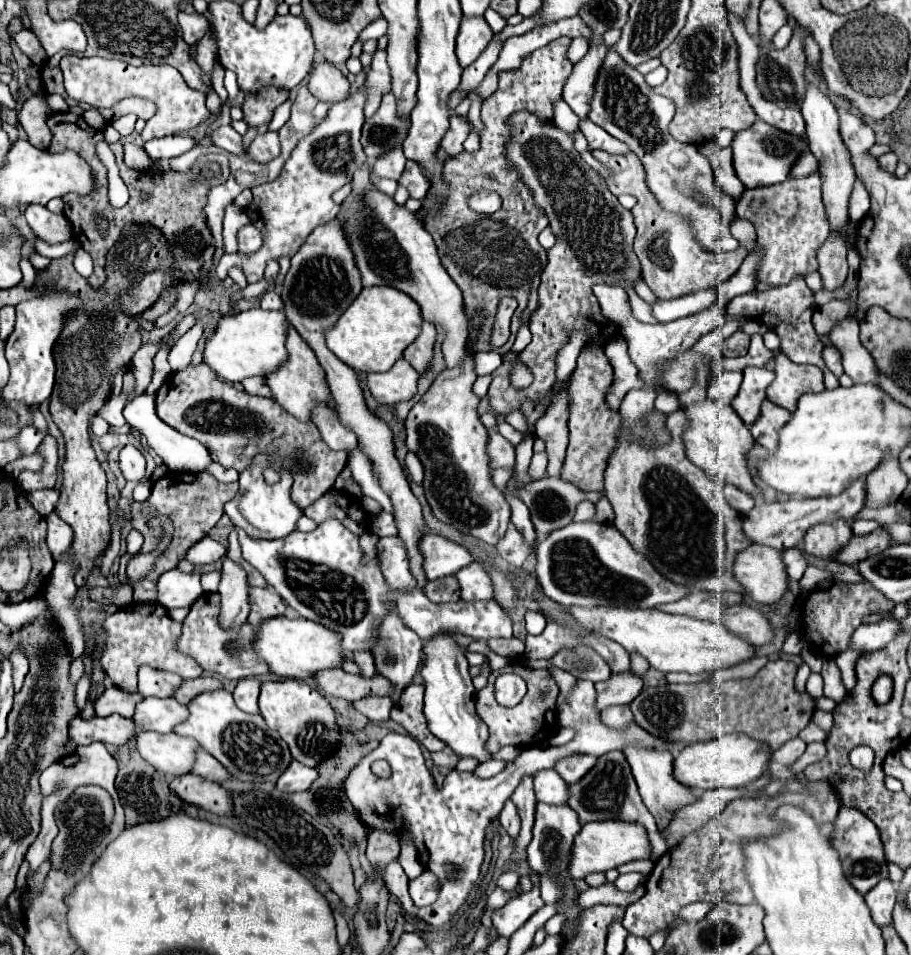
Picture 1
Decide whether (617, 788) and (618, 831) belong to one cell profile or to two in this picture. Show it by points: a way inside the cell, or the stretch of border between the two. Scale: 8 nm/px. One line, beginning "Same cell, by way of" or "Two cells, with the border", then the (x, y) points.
Two cells, with the border (581, 825), (595, 821), (619, 820), (622, 822), (641, 824), (647, 830), (648, 834)

